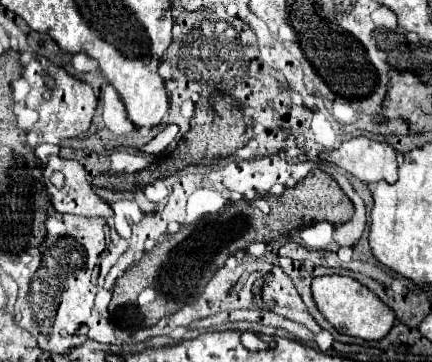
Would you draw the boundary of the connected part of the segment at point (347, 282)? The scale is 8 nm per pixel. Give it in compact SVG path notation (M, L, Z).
M333 274L333 276L313 278L311 294L323 318L341 334L363 340L381 340L395 324L395 312L387 304L383 304L369 288L361 286L357 280L349 276Z

